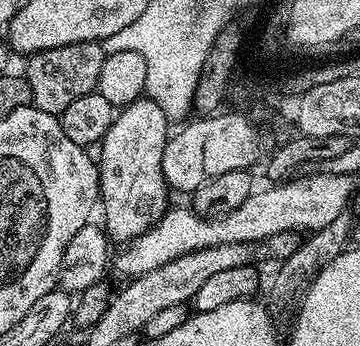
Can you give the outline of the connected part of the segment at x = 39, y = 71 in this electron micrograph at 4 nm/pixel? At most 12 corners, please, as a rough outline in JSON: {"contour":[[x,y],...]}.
{"contour":[[98,41],[31,54],[32,104],[59,115],[96,92]]}

